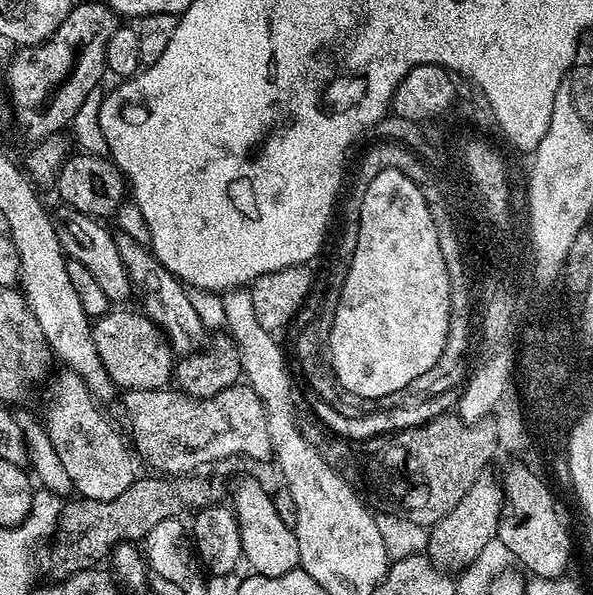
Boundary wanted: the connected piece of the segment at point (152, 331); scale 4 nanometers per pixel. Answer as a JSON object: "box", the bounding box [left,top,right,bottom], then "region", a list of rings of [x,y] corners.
{"box":[92,308,176,390],"region":[[[114,308],[93,323],[92,333],[96,352],[102,361],[102,367],[114,381],[115,387],[126,390],[160,389],[169,387],[170,373],[175,373],[176,357],[163,331],[146,317],[145,313],[134,310]]]}

